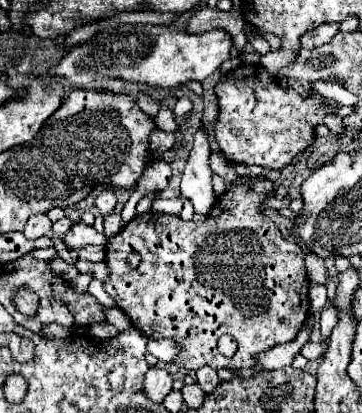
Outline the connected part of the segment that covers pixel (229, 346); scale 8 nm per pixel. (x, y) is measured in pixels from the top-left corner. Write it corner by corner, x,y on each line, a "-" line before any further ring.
225,334
218,340
218,350
221,354
232,357
237,350
237,343
234,337
229,334

